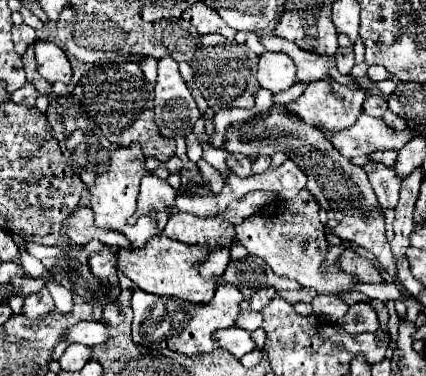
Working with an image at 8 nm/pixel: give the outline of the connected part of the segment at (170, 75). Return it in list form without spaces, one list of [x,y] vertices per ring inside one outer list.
[[[159,59],[155,83],[155,123],[163,137],[187,137],[201,117],[197,103],[187,89],[177,61]]]

